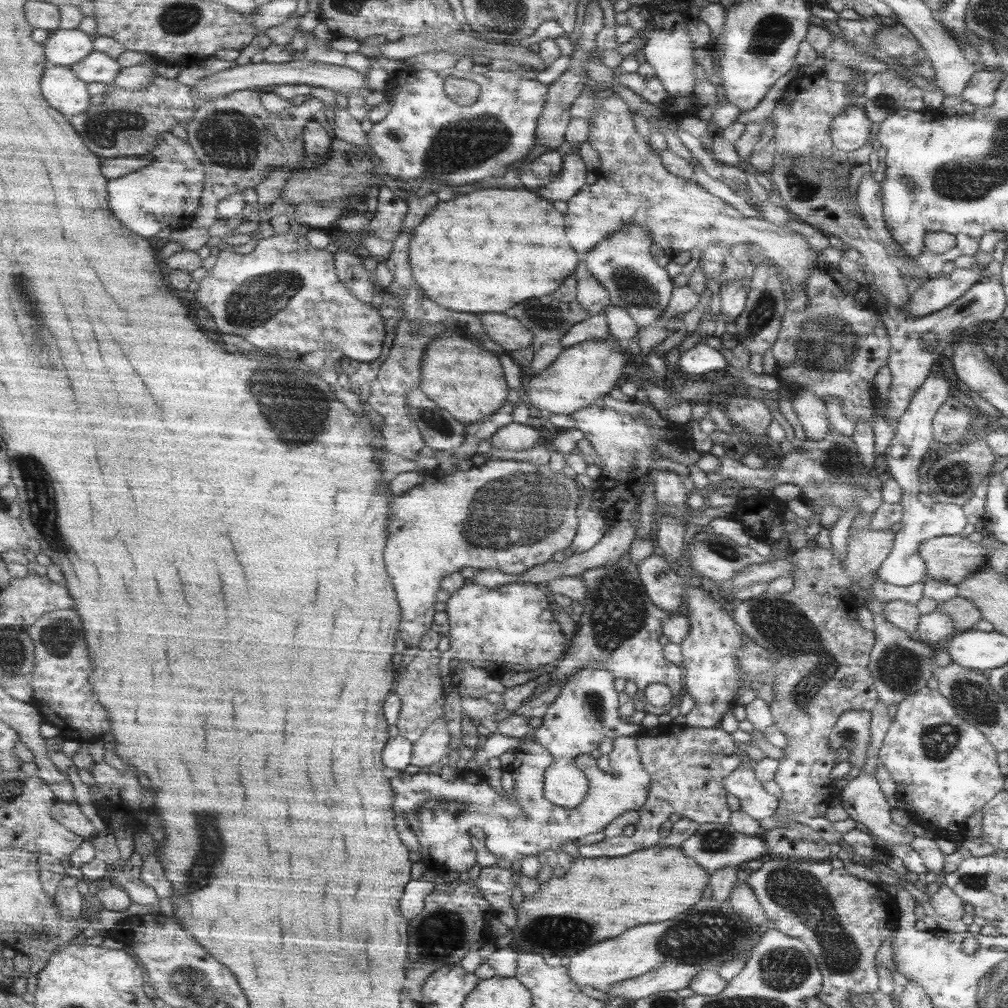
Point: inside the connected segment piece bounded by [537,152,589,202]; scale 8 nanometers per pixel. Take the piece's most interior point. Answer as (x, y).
(573, 181)

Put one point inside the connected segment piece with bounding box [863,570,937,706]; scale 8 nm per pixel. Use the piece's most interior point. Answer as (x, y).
(900, 666)

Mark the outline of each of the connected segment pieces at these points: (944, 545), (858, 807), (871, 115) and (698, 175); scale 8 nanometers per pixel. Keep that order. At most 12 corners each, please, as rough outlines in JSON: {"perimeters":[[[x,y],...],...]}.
{"perimeters":[[[965,536],[917,548],[929,580],[959,584],[989,566],[989,550]],[[861,772],[837,796],[847,816],[887,844],[909,844],[891,822],[873,774]],[[895,72],[867,78],[863,110],[881,124],[897,110],[923,112],[923,90]],[[691,154],[695,178],[711,194],[725,196],[745,218],[761,216],[743,196],[725,194],[725,186],[705,172],[703,164]]]}

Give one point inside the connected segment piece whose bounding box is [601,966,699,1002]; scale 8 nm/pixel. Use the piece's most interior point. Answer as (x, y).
(667, 979)

